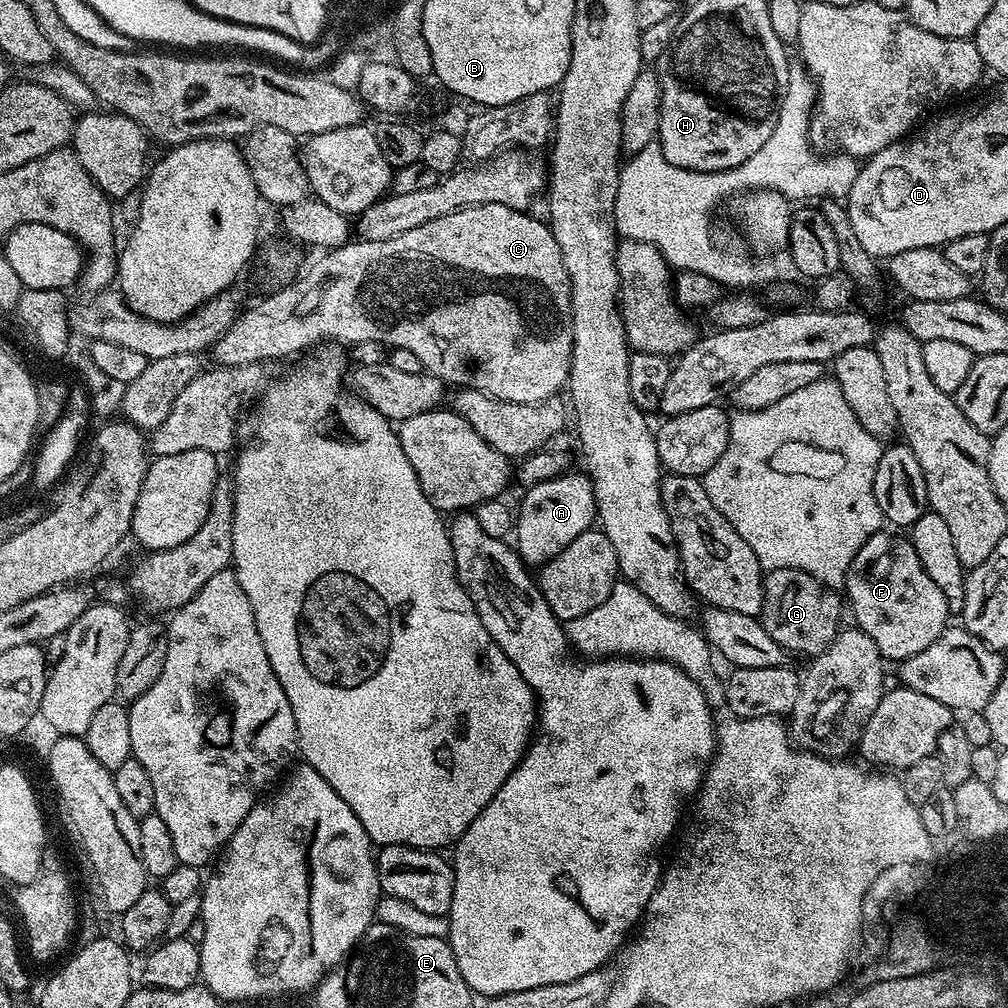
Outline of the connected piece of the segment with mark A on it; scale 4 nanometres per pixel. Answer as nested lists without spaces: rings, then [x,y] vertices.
[[[569,470],[562,476],[538,482],[523,495],[520,512],[518,508],[514,516],[514,547],[528,566],[543,566],[550,558],[562,554],[562,550],[566,550],[578,534],[589,531],[597,519],[592,480],[583,471]]]

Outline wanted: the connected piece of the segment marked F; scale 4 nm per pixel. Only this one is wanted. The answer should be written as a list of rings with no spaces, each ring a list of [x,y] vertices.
[[[887,530],[876,532],[865,544],[862,550],[854,558],[852,565],[848,567],[846,577],[846,600],[852,603],[852,612],[856,615],[855,627],[865,632],[874,640],[883,659],[890,662],[899,662],[910,658],[914,654],[919,654],[921,650],[926,650],[934,638],[938,638],[944,629],[949,627],[950,613],[946,598],[942,598],[942,590],[926,574],[918,554],[914,550],[911,539],[900,536],[891,536]]]

